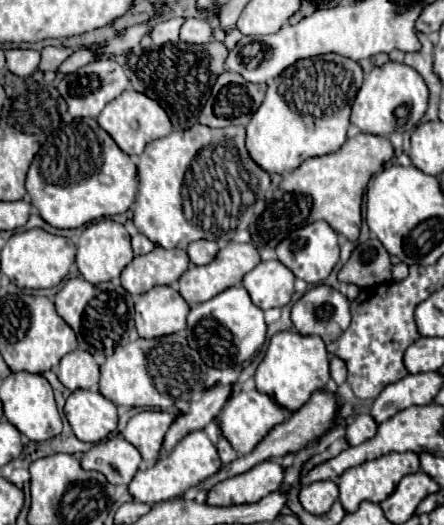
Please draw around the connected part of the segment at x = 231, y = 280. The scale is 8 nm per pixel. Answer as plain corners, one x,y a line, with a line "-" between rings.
232,241
224,249
218,251
218,255
214,257
212,263
202,265
202,267
190,265
190,269
178,281
178,293
190,305
192,303
204,303
208,299
216,297
218,293
226,291
228,287
240,287
242,285
242,277
248,271
252,271
258,263
260,263
260,255
258,255
258,251
256,251
254,245
250,245
250,243
234,243

